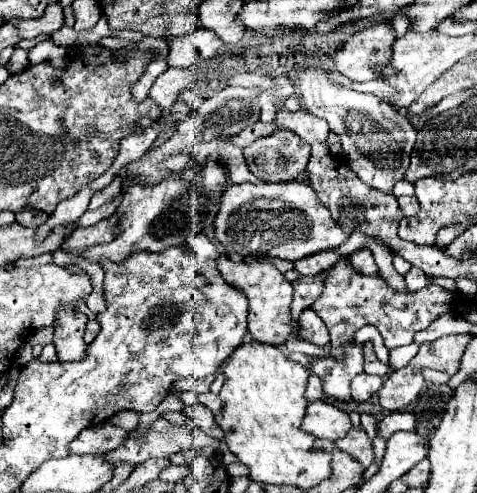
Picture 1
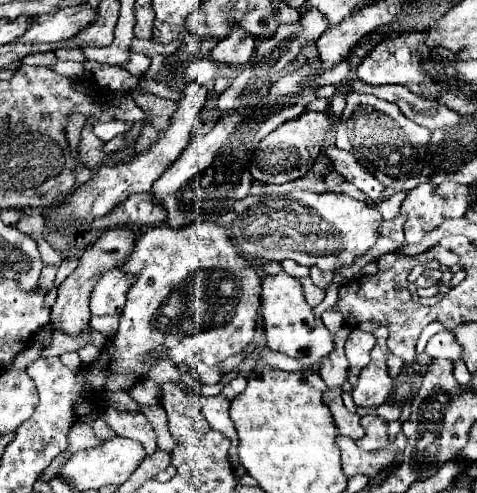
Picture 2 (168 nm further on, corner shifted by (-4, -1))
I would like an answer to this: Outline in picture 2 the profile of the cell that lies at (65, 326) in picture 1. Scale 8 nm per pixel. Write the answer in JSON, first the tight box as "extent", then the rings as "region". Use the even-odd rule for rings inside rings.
{"extent":[51,228,137,336],"region":[[[113,228],[111,232],[103,232],[101,238],[83,252],[75,272],[71,276],[67,276],[67,280],[57,290],[57,302],[51,308],[51,318],[53,318],[55,330],[63,330],[69,336],[77,336],[89,326],[89,318],[91,318],[89,296],[93,292],[95,280],[99,280],[99,276],[103,276],[103,272],[119,268],[119,264],[123,264],[123,260],[127,260],[127,252],[131,252],[131,244],[135,244],[135,240],[137,240],[137,234],[133,232],[133,228]]]}

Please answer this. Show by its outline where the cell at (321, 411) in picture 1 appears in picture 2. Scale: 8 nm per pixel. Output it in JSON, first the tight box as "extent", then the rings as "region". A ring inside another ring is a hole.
{"extent":[325,398,365,440],"region":[[[325,398],[325,402],[327,402],[327,406],[329,406],[329,410],[331,410],[331,414],[335,418],[335,424],[337,424],[341,434],[345,434],[349,438],[355,438],[355,440],[365,436],[365,428],[359,422],[361,416],[349,412],[341,398],[337,398],[337,400],[335,398]]]}

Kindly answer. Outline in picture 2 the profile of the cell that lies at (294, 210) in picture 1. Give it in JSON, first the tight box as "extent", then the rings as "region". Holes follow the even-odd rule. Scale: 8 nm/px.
{"extent":[231,190,383,272],"region":[[[293,190],[283,196],[247,196],[233,208],[237,212],[231,234],[239,252],[253,260],[291,258],[305,266],[319,266],[337,272],[361,258],[377,240],[383,222],[381,212],[345,194],[315,194]]]}

